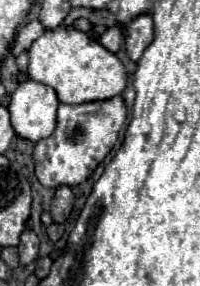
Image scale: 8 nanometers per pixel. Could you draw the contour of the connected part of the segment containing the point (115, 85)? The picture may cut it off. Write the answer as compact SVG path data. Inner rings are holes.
M61 24L55 30L45 30L31 44L31 48L27 52L29 52L29 78L55 88L55 92L63 104L83 104L83 102L91 102L91 100L107 100L107 98L121 94L125 88L127 76L125 76L123 62L113 52L103 48L97 40L89 38L89 34L85 34L73 26Z

